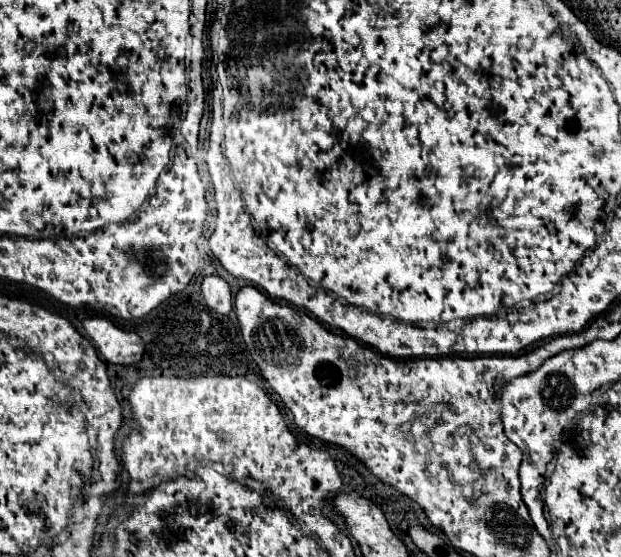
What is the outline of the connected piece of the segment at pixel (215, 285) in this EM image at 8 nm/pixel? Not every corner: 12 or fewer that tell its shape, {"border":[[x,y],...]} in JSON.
{"border":[[204,277],[202,295],[210,309],[232,311],[232,293],[222,277]]}

